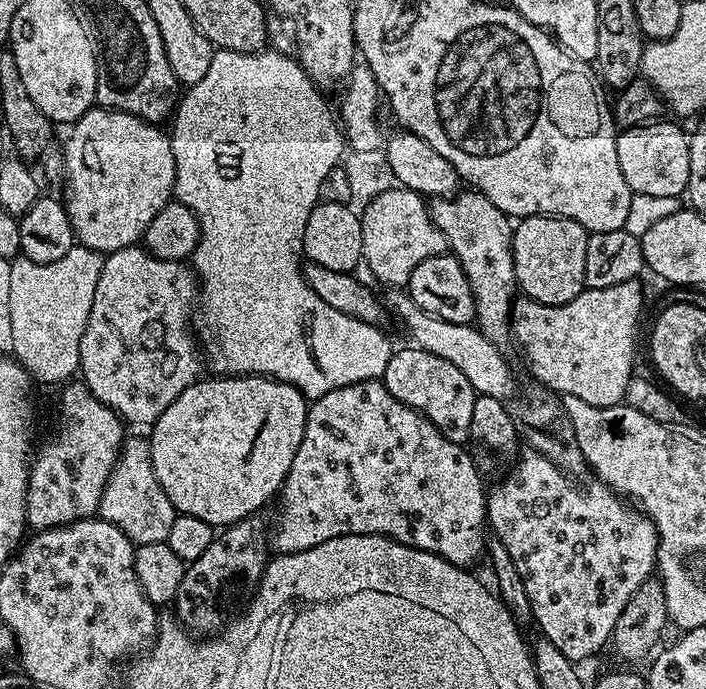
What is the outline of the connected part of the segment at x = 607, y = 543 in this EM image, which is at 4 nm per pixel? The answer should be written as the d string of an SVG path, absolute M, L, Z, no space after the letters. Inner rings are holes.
M538 450L523 456L524 453L507 469L505 480L487 493L486 524L491 535L510 550L514 566L522 574L535 627L540 627L539 635L554 642L566 658L574 662L588 660L611 641L618 614L626 610L626 602L630 602L634 590L653 575L660 536L647 512L633 506L607 484L595 482L583 492Z

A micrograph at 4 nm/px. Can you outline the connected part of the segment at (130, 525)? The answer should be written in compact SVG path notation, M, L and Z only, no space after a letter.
M125 439L124 448L120 452L118 462L106 482L104 493L100 499L99 519L118 526L118 530L122 530L122 534L126 534L126 538L130 538L133 545L139 546L150 542L167 541L170 534L170 526L174 526L174 518L177 514L175 506L170 502L170 498L166 498L166 490L162 490L158 478L154 474L154 462L150 458L150 446L147 439Z

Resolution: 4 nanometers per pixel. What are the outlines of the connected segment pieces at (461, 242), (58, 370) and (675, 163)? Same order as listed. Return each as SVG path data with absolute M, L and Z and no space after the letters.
M460 190L454 196L433 199L430 211L434 226L448 239L451 255L458 258L470 282L476 303L475 323L486 338L504 346L512 336L512 306L518 296L512 253L513 221L490 198L475 190Z
M81 244L73 245L65 257L52 263L31 262L21 255L12 260L8 307L10 350L37 383L60 384L79 371L82 336L103 265L101 253Z
M657 118L647 124L623 129L616 137L618 166L622 166L622 178L637 197L653 196L656 200L668 200L671 196L683 197L690 178L689 133L665 118Z

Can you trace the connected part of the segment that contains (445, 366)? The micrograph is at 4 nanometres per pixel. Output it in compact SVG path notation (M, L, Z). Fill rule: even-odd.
M415 346L397 347L393 351L390 362L386 362L386 370L382 382L398 402L410 406L420 412L436 428L444 433L450 442L467 445L470 437L470 417L474 415L474 402L477 393L474 386L466 379L466 374L454 366L454 362L446 362L446 358L438 358L438 354L430 354Z

